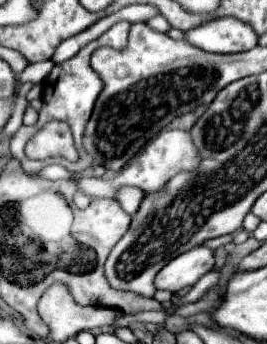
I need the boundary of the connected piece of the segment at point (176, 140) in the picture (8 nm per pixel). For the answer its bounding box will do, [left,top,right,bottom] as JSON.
[75,129,199,207]

